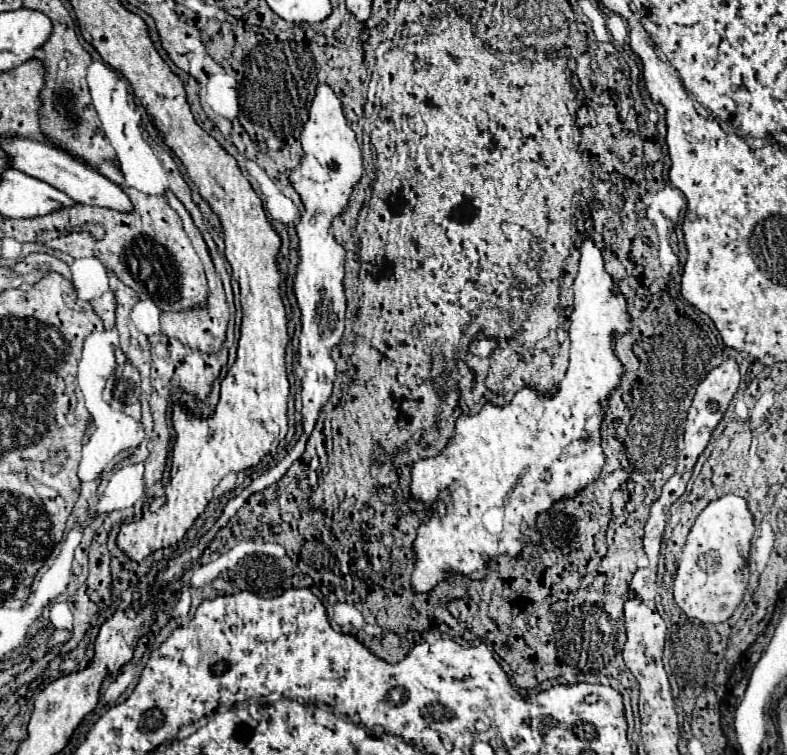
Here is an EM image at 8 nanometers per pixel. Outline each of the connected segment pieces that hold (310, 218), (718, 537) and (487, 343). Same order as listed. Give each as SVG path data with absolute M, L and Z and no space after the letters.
M319 84L309 108L309 120L301 132L303 158L291 172L289 184L301 196L305 212L295 226L299 238L299 266L293 282L293 292L301 308L301 336L299 336L299 364L305 370L301 378L303 400L303 424L305 438L311 436L317 416L323 404L331 396L335 380L335 362L331 360L331 348L339 344L345 330L345 294L343 294L343 260L345 250L329 234L331 220L343 212L349 202L353 186L363 174L361 148L355 132L349 128L343 104L329 84Z
M733 494L711 502L697 516L673 578L675 602L689 618L699 620L701 624L725 622L741 604L749 582L747 560L753 532L753 516L749 514L745 500Z
M479 334L479 336L477 336L477 340L473 340L473 342L469 344L471 354L477 354L477 356L489 356L493 348L495 348L495 340L485 338L483 334Z

